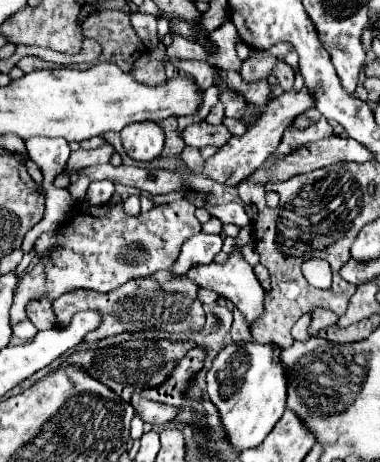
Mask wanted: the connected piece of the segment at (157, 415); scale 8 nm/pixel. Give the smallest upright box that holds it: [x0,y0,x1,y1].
[132,394,180,424]

